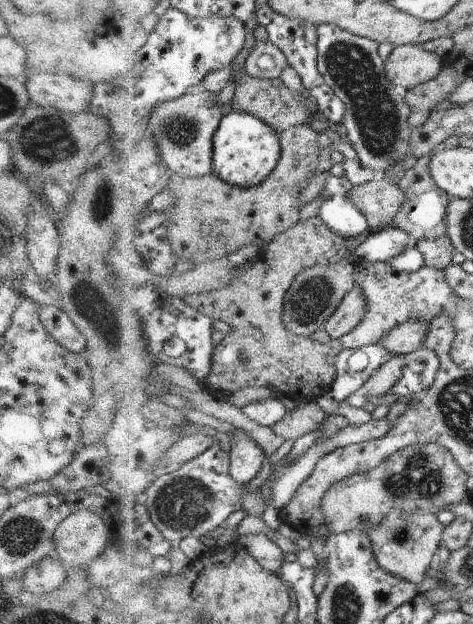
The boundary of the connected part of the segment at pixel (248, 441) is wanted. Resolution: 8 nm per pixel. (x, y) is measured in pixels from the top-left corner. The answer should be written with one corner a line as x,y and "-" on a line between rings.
234,432
231,441
232,478
240,484
249,484
262,472
268,454
254,439
246,436
246,432

